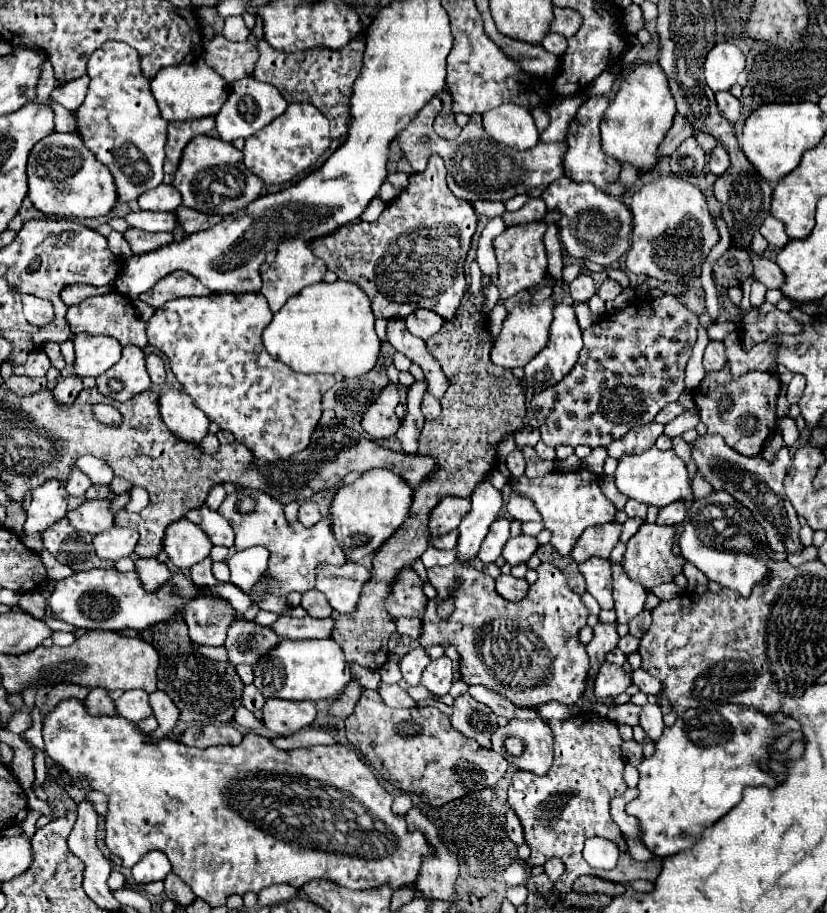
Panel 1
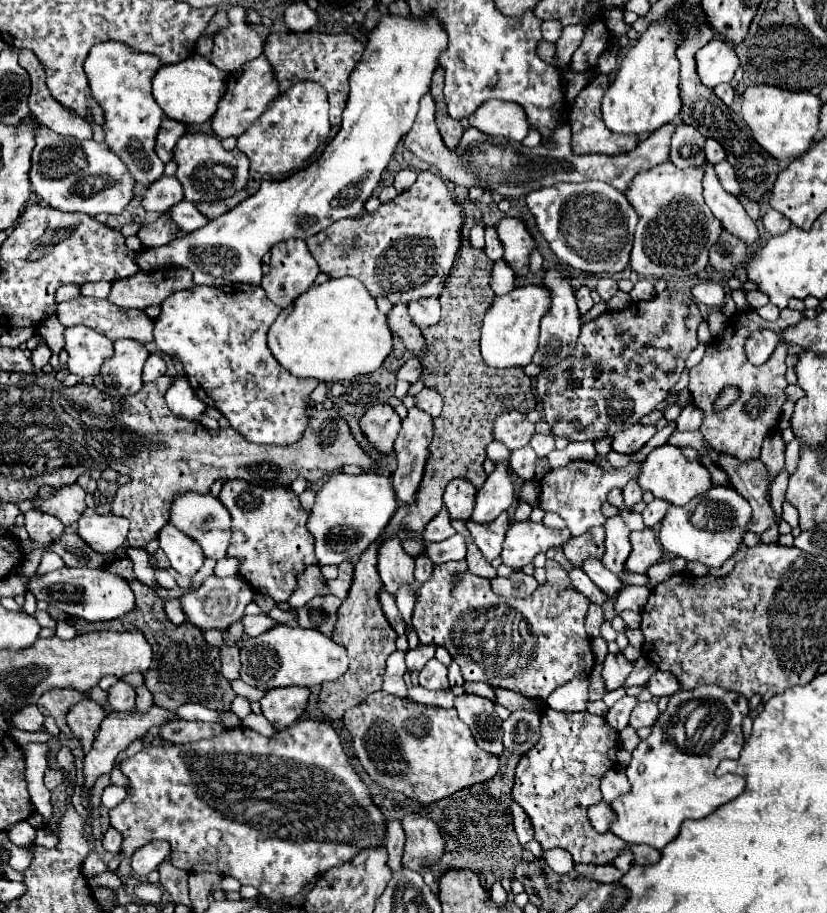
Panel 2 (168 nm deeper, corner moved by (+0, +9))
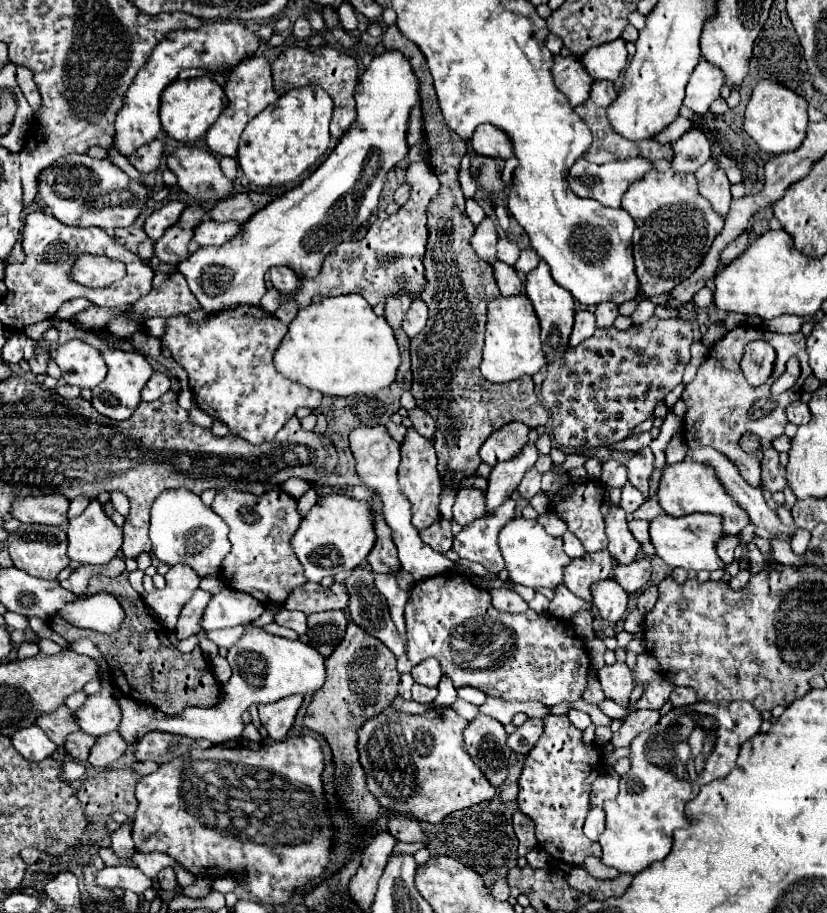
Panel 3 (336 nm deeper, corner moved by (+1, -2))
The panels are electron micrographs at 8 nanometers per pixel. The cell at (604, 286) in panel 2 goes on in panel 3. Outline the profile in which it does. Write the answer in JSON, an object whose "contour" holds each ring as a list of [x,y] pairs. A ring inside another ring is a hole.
{"contour":[[[604,302],[604,304],[598,304],[596,306],[596,326],[598,328],[608,328],[612,326],[614,318],[618,316],[618,306],[612,304],[612,302]]]}

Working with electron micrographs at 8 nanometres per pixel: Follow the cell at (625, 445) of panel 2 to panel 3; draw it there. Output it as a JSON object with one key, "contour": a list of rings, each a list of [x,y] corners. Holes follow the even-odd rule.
{"contour":[[[642,448],[638,452],[634,452],[626,462],[626,470],[628,470],[628,482],[632,482],[644,496],[648,490],[648,478],[652,474],[652,462],[654,462],[654,454],[650,448]]]}

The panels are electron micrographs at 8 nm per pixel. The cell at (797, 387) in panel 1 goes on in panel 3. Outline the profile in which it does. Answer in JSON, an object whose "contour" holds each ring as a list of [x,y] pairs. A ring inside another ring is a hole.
{"contour":[[[800,400],[788,404],[786,414],[788,414],[788,420],[790,420],[792,424],[796,424],[796,426],[798,426],[798,424],[806,424],[806,422],[810,420],[808,404],[806,404],[806,402],[800,402]]]}

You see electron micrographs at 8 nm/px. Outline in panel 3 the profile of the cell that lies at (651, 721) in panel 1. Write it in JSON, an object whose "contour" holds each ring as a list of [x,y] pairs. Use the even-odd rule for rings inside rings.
{"contour":[[[636,710],[636,712],[632,712],[632,714],[624,720],[622,728],[612,734],[610,744],[616,746],[616,748],[630,746],[630,742],[632,742],[640,732],[650,730],[654,724],[658,724],[658,720],[660,720],[658,710]]]}

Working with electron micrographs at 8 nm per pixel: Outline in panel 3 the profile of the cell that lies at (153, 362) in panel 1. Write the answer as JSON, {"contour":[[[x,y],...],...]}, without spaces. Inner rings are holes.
{"contour":[[[154,372],[148,380],[148,384],[142,388],[142,400],[152,402],[152,400],[160,398],[162,394],[166,394],[168,388],[170,388],[170,378],[164,372]]]}

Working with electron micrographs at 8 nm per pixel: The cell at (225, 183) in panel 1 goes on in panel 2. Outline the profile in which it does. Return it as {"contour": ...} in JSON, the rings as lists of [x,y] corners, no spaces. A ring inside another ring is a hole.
{"contour":[[[205,133],[183,135],[173,149],[173,159],[177,163],[175,177],[181,181],[185,189],[185,199],[193,203],[227,199],[247,187],[249,159],[239,149],[233,149],[233,151],[223,149],[221,141],[213,135],[205,135]]]}

